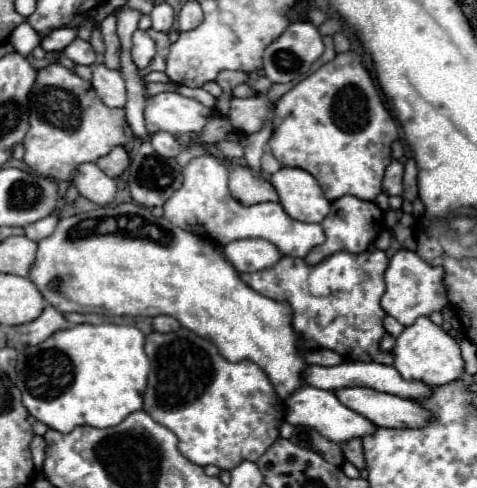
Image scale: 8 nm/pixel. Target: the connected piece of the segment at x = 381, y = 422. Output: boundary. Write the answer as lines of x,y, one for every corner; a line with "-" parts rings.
342,387
334,395
376,427
422,427
430,419
424,407
392,393
380,393
368,387

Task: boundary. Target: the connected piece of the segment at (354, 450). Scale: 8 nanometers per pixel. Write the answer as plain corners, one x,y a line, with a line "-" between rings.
358,437
342,443
342,453
344,453
344,459
350,461
354,467
358,467
358,469
366,467
364,453
362,453
362,441

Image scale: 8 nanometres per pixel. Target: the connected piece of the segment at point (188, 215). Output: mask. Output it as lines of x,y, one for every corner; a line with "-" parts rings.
196,157
188,167
184,167
184,183
164,203
164,217
184,231
192,231
200,237
206,233
218,245
236,239
266,239
274,243
282,255
290,257
306,257
316,245
326,241
322,225
290,219
280,203
258,203
246,207
234,199
228,191
228,171
216,157

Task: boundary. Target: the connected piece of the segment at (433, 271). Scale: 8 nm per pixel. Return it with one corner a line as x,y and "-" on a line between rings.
408,249
396,251
396,255
390,259
390,267
386,269
384,279
386,279
386,291
382,295
382,309
406,327
414,323
418,317
422,315
428,317
436,311
442,311
448,305
444,287
444,269
432,267
414,251

